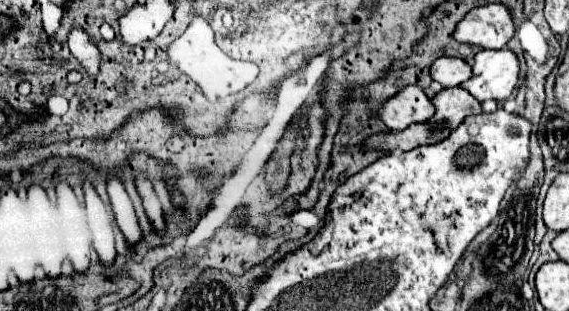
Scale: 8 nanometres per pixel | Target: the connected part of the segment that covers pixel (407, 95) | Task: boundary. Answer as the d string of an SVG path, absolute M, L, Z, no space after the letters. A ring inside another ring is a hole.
M405 87L399 95L385 101L379 117L391 131L403 131L411 123L425 123L435 115L435 105L421 87Z

